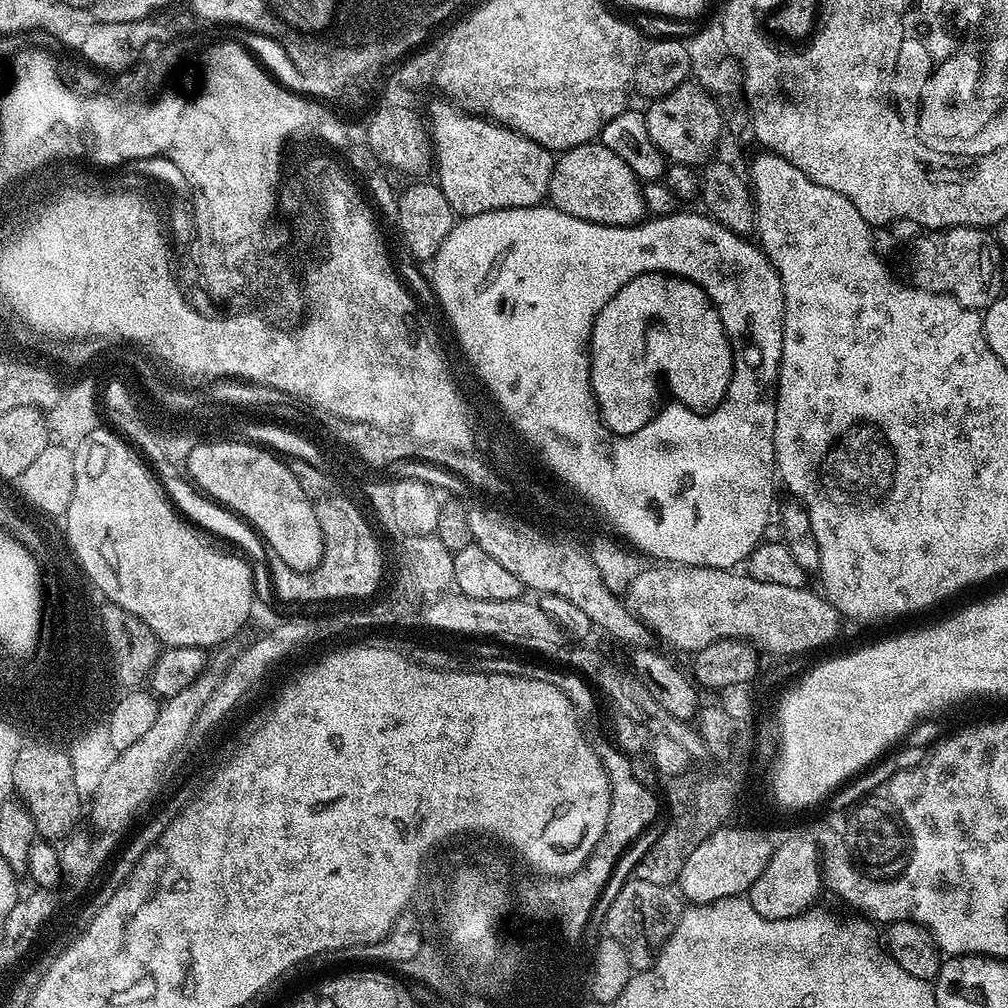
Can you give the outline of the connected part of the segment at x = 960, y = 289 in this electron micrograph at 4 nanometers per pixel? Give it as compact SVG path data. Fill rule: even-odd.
M983 228L928 230L912 248L912 276L915 287L952 296L963 308L989 308L1002 294L1002 248L995 235Z

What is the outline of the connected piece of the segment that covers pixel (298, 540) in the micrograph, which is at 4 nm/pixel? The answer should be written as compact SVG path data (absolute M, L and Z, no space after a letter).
M221 438L208 440L205 444L196 442L187 453L187 475L192 484L205 496L211 497L220 505L231 509L237 516L243 517L255 529L255 532L266 545L267 551L277 556L280 564L307 571L316 568L323 556L322 530L318 526L318 518L313 501L308 501L300 480L283 464L279 455L273 454L267 447L247 443L241 439Z

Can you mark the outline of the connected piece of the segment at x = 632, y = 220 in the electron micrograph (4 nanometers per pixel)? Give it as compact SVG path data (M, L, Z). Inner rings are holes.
M593 142L559 153L552 170L547 199L551 207L562 210L574 218L582 218L586 222L602 226L630 226L639 224L646 216L641 187L641 181L637 180L634 170L630 170L630 166L626 166L626 162L622 162L622 158L614 154L614 150L610 150L605 144Z

